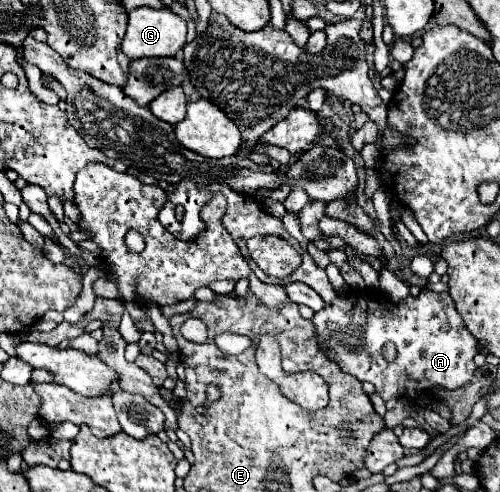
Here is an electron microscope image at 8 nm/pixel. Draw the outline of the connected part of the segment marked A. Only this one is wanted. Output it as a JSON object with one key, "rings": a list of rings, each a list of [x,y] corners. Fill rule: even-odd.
{"rings":[[[189,180],[175,184],[171,190],[167,190],[165,206],[159,210],[159,222],[167,224],[167,230],[175,234],[175,238],[179,240],[187,240],[187,242],[197,240],[199,232],[203,232],[205,228],[199,210],[203,206],[203,200],[207,200],[215,192],[223,192],[223,196],[227,198],[227,212],[223,214],[223,226],[233,236],[235,244],[241,250],[241,256],[247,260],[252,272],[261,282],[279,284],[279,286],[285,286],[289,282],[303,282],[323,298],[325,308],[316,312],[312,318],[317,330],[315,336],[319,340],[319,348],[323,348],[327,358],[331,358],[343,372],[355,376],[361,382],[371,382],[375,386],[375,392],[385,402],[391,398],[407,398],[409,402],[415,402],[419,394],[433,392],[433,388],[455,390],[471,380],[473,372],[477,370],[473,358],[477,356],[481,346],[479,340],[475,340],[475,336],[465,328],[465,322],[457,314],[449,294],[437,294],[427,286],[423,286],[417,298],[407,296],[399,302],[391,302],[381,290],[367,292],[365,298],[347,300],[331,286],[325,268],[319,268],[309,256],[309,252],[286,231],[281,218],[275,218],[267,210],[263,210],[263,204],[255,196],[235,192],[227,186],[217,186],[217,184],[193,186],[193,182]],[[177,204],[185,208],[183,222],[175,220]],[[265,235],[275,235],[285,239],[303,256],[303,264],[291,276],[271,278],[249,257],[247,240],[253,236]],[[385,342],[393,342],[397,346],[397,360],[391,364],[381,356],[381,346]]]}

